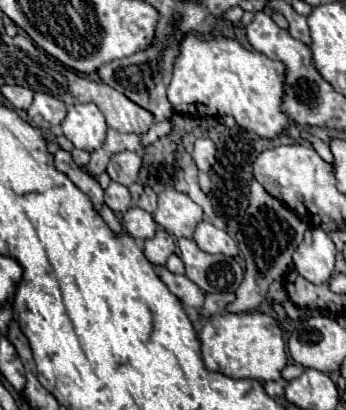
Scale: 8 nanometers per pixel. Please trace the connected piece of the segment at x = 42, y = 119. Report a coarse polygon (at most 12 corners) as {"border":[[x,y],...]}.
{"border":[[35,93],[27,111],[29,123],[41,129],[59,127],[65,103]]}

